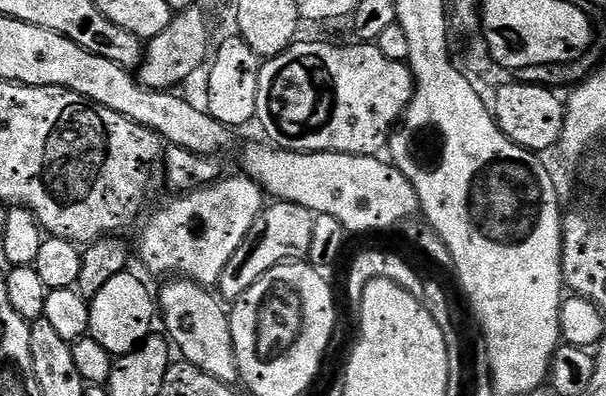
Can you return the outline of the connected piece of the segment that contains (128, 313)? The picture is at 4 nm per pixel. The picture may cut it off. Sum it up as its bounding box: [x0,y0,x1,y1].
[90,271,158,355]

